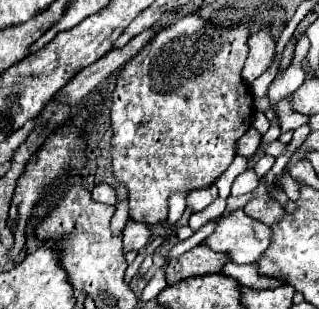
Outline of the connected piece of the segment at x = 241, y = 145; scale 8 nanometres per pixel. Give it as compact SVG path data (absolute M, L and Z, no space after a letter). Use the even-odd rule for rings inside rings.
M251 126L250 129L238 140L237 155L252 156L258 149L262 136Z

